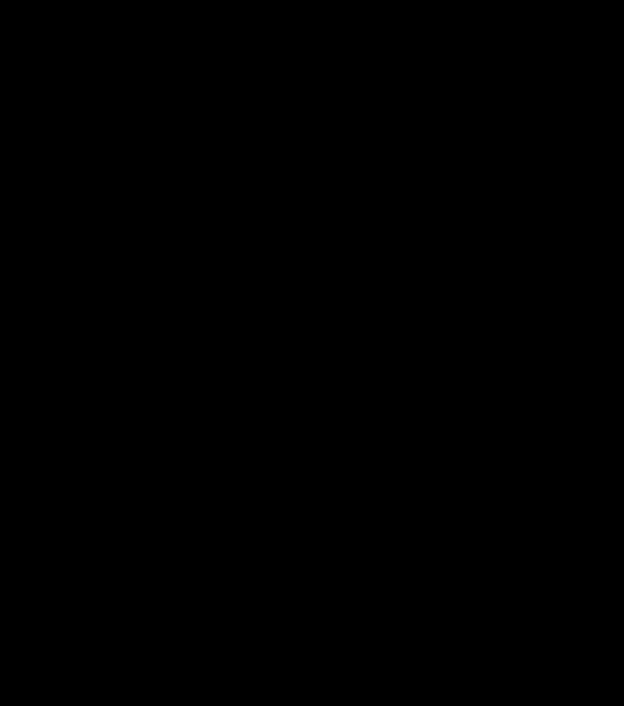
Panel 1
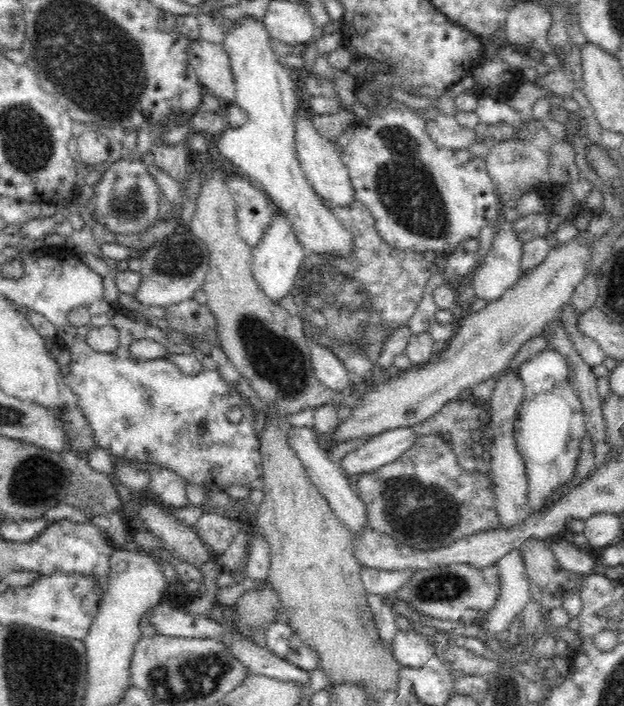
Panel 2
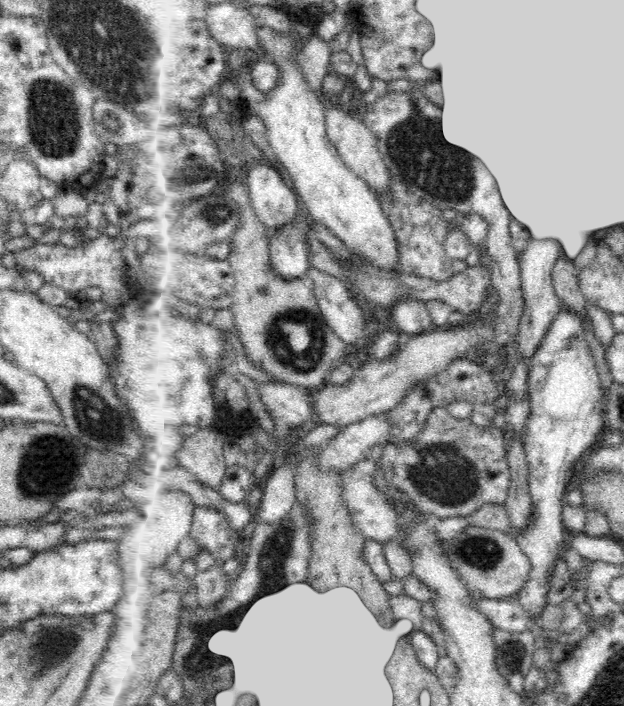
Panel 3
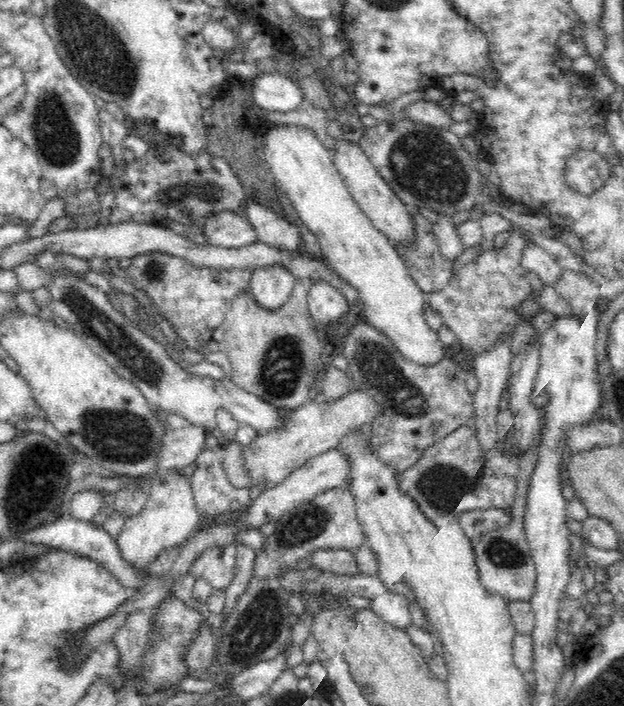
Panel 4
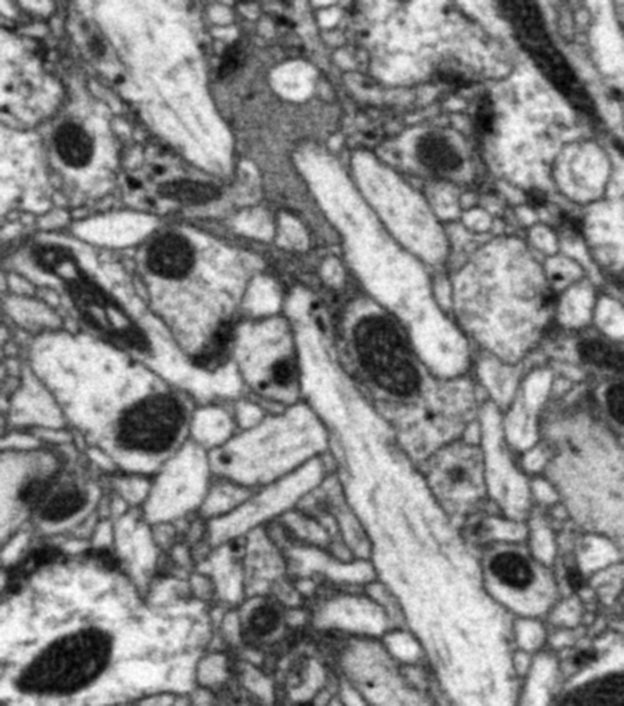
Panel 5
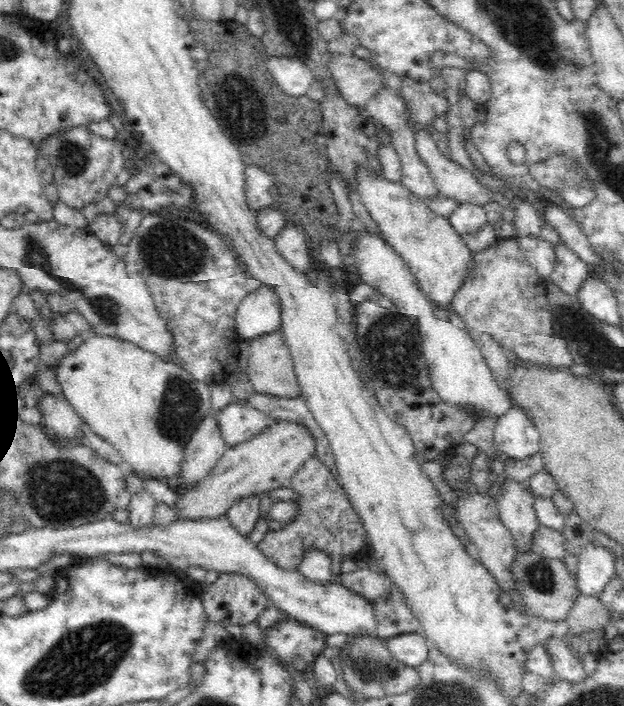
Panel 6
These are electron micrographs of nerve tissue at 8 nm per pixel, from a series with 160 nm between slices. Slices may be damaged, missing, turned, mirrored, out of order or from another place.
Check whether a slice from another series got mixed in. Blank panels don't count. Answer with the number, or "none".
none

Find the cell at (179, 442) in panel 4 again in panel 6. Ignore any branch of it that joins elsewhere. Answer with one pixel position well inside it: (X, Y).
(238, 424)

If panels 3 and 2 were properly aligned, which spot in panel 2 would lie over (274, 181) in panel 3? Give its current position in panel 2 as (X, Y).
(256, 216)

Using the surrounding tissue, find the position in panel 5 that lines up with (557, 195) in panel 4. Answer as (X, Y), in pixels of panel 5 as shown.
(564, 186)

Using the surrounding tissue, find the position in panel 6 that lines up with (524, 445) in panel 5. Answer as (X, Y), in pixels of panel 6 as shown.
(532, 446)

